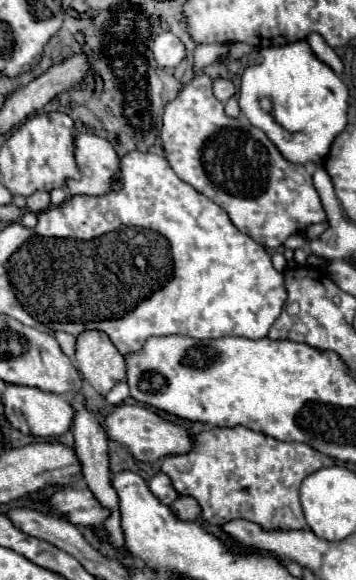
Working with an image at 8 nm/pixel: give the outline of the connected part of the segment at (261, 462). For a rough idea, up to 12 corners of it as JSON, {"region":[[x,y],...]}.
{"region":[[209,428],[161,472],[201,518],[307,528],[301,442]]}

